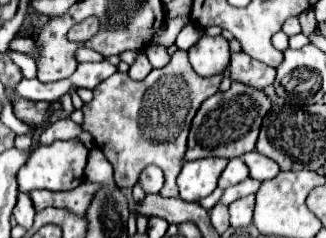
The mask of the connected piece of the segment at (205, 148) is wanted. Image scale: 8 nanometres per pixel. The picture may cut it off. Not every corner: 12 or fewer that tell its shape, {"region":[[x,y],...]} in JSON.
{"region":[[232,84],[200,108],[184,158],[230,160],[256,146],[272,102]]}

